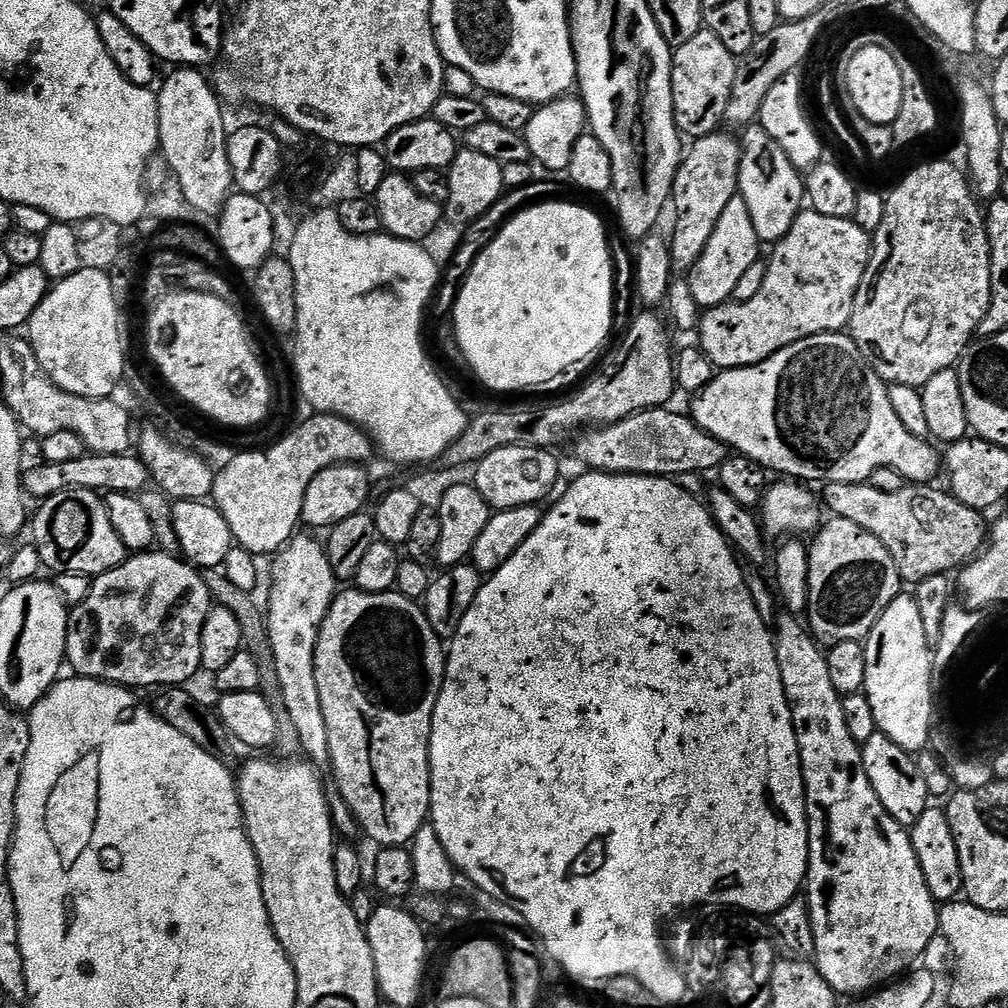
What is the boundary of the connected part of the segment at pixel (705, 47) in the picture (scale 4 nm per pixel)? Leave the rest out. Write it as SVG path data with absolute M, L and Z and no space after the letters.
M702 30L672 53L672 97L676 127L685 137L708 136L725 123L727 103L737 68L737 57L722 46L713 32Z

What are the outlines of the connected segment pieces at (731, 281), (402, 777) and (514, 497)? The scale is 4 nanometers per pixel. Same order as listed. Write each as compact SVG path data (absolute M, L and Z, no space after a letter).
M738 194L730 202L730 206L722 210L722 218L718 218L718 226L714 226L714 234L710 234L710 242L706 242L706 250L702 250L701 257L687 277L690 290L694 294L694 302L698 302L704 310L729 303L734 294L734 286L738 286L738 281L741 280L742 274L746 274L746 269L754 266L754 262L761 255L760 251L762 245L758 234L754 234L754 222L750 222L750 210L746 210L746 202Z
M341 591L330 606L318 634L318 646L314 654L314 674L318 678L318 698L322 698L322 715L326 717L326 738L330 738L330 772L336 775L338 795L348 804L356 817L359 831L365 832L376 846L408 846L420 827L429 819L432 811L432 767L430 766L430 738L434 706L444 685L446 644L430 626L423 607L417 601L406 598L398 591L390 592Z
M510 446L486 454L479 464L475 465L474 483L478 494L486 498L489 508L493 510L510 510L518 506L539 505L552 492L556 479L560 476L560 464L552 457L553 453L546 448L523 448Z

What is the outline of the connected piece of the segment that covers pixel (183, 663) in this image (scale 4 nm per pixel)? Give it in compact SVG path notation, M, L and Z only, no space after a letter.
M149 550L139 554L129 555L123 564L95 577L90 594L82 603L75 605L68 614L68 637L66 638L66 660L77 677L90 680L102 680L109 684L119 684L129 690L140 688L163 689L165 686L184 686L199 673L202 668L202 626L208 617L208 611L213 608L212 592L207 588L203 575L189 561L180 556L168 556L159 550Z

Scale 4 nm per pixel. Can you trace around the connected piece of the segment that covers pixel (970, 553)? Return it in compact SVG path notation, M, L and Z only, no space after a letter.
M830 483L824 484L824 496L822 492L823 505L833 511L835 517L845 517L868 530L870 534L878 537L879 541L890 552L894 558L895 565L898 566L901 581L915 586L934 574L947 575L960 567L963 567L969 561L973 560L982 552L990 538L990 526L985 522L985 516L979 509L966 506L965 503L957 499L945 489L938 490L930 484L913 485L906 484L902 490L888 493L878 490L871 483Z

